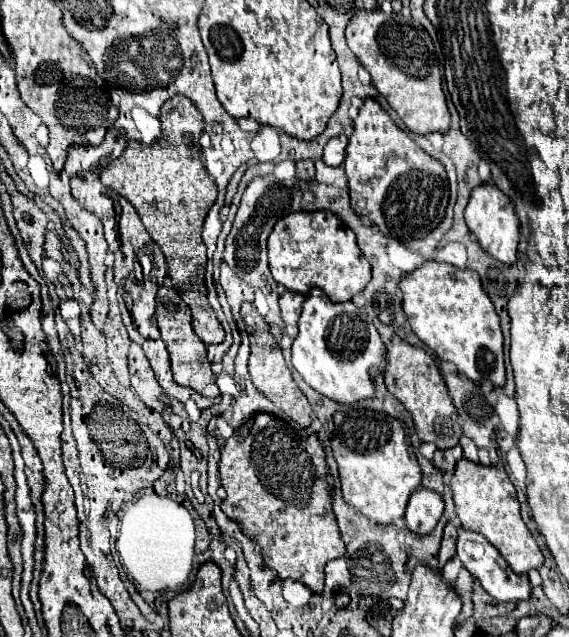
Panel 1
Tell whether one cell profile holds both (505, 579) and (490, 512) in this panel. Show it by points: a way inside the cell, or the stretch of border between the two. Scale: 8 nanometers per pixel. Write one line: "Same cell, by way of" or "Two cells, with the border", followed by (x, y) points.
Two cells, with the border (461, 526), (465, 529), (481, 533), (483, 537), (486, 537), (487, 541), (495, 546), (495, 549), (499, 551), (515, 573), (527, 574)

